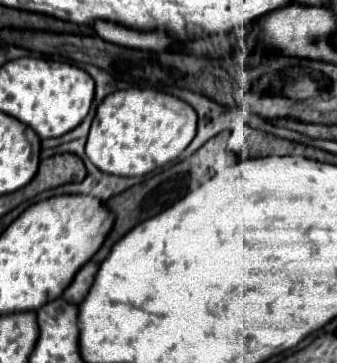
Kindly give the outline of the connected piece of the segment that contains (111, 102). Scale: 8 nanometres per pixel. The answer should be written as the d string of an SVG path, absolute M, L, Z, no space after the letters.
M123 89L107 95L97 107L85 153L105 173L139 177L175 161L195 137L195 129L197 113L185 101L153 89Z

